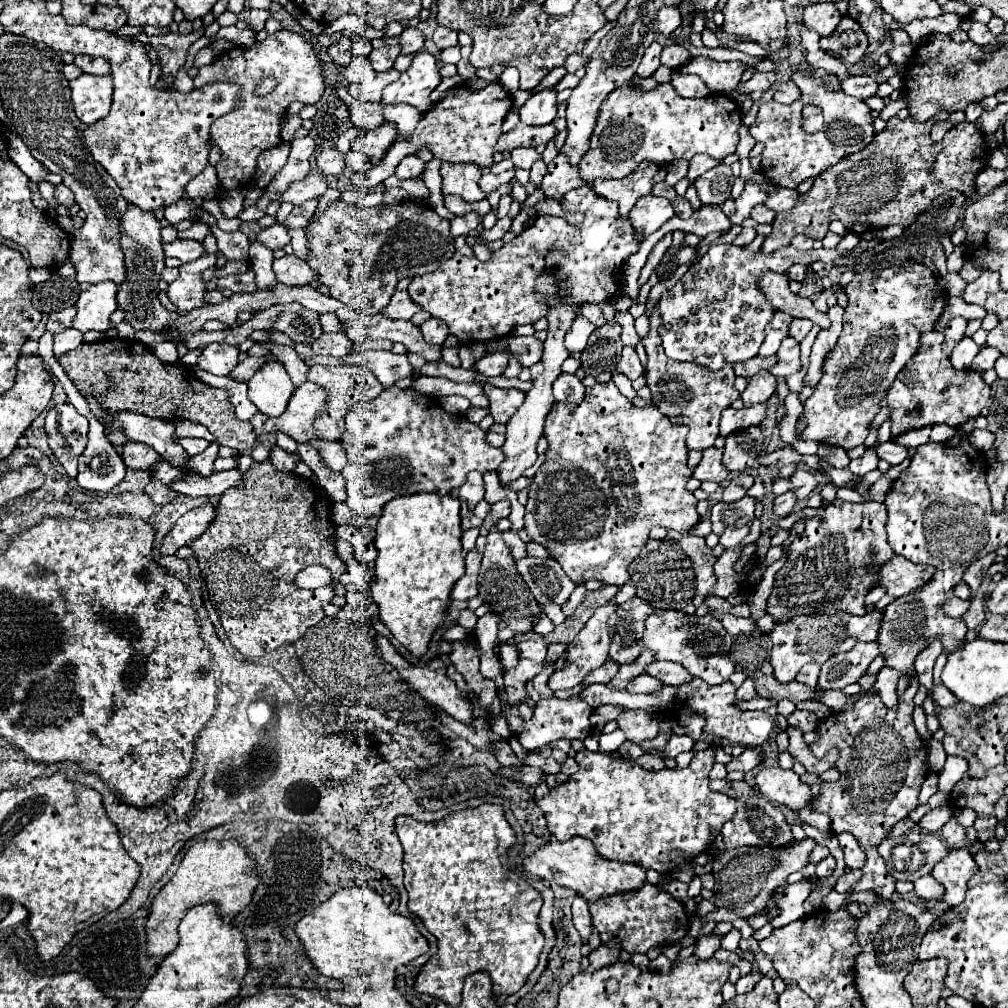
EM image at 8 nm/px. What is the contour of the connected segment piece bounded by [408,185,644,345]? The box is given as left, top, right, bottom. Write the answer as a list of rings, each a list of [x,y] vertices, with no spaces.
[[[582,185],[574,191],[568,191],[562,197],[562,209],[564,211],[582,211],[586,215],[584,223],[580,227],[572,227],[560,217],[538,215],[534,219],[534,223],[522,235],[518,235],[512,243],[506,243],[502,249],[494,251],[492,259],[486,263],[476,259],[470,245],[464,245],[462,249],[456,251],[456,255],[452,259],[448,259],[436,271],[414,277],[408,287],[410,297],[432,317],[446,321],[450,333],[454,337],[458,337],[458,341],[464,345],[478,343],[478,341],[486,343],[492,339],[506,337],[512,331],[512,327],[524,325],[524,323],[536,323],[538,319],[546,317],[548,303],[542,295],[536,295],[536,291],[534,291],[538,275],[546,269],[556,269],[556,279],[558,279],[558,287],[560,287],[558,293],[560,293],[562,301],[566,301],[570,305],[584,305],[584,303],[600,305],[600,303],[610,301],[618,289],[618,283],[614,283],[614,275],[620,277],[622,265],[628,261],[628,257],[632,253],[636,253],[640,249],[640,243],[644,241],[644,237],[632,227],[632,223],[628,219],[620,219],[616,203],[600,197],[590,185]]]

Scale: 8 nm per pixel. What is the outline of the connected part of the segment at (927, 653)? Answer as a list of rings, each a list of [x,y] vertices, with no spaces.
[[[934,641],[928,649],[918,653],[918,657],[914,661],[914,667],[918,673],[918,683],[924,685],[928,691],[932,689],[932,667],[934,667],[940,653],[942,653],[942,643]]]

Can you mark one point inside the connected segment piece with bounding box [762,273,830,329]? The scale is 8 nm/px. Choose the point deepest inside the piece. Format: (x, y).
(775, 286)

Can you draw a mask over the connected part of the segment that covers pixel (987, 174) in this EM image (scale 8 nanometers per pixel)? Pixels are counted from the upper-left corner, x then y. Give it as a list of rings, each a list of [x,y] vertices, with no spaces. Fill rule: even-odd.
[[[986,165],[986,167],[978,173],[978,177],[976,177],[976,191],[978,191],[980,197],[982,197],[982,195],[988,195],[994,187],[1002,185],[1004,181],[1006,181],[1004,171],[996,171],[996,169],[992,169],[992,167]]]

